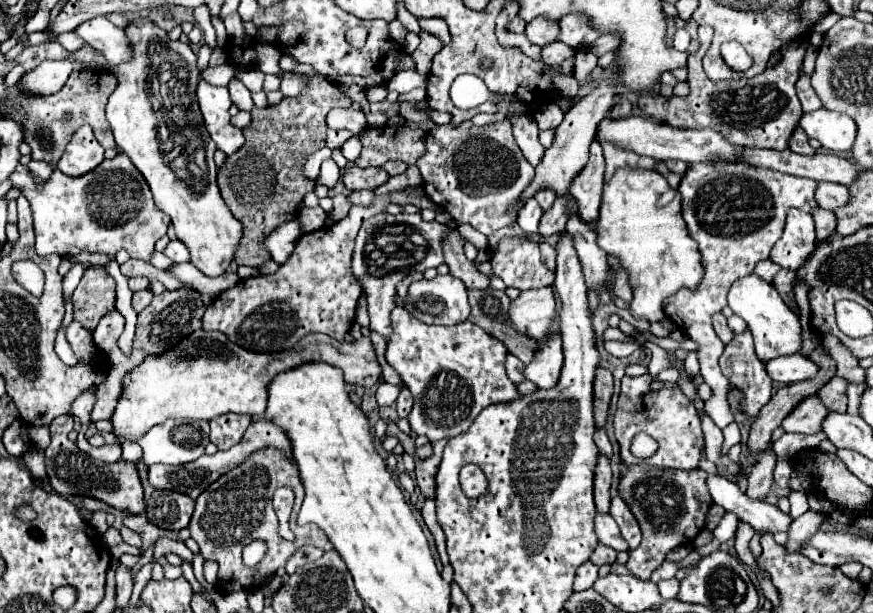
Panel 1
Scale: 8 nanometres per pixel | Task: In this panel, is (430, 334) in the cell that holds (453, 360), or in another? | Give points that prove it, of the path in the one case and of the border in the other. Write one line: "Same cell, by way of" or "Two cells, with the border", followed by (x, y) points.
Same cell, by way of (446, 354)

